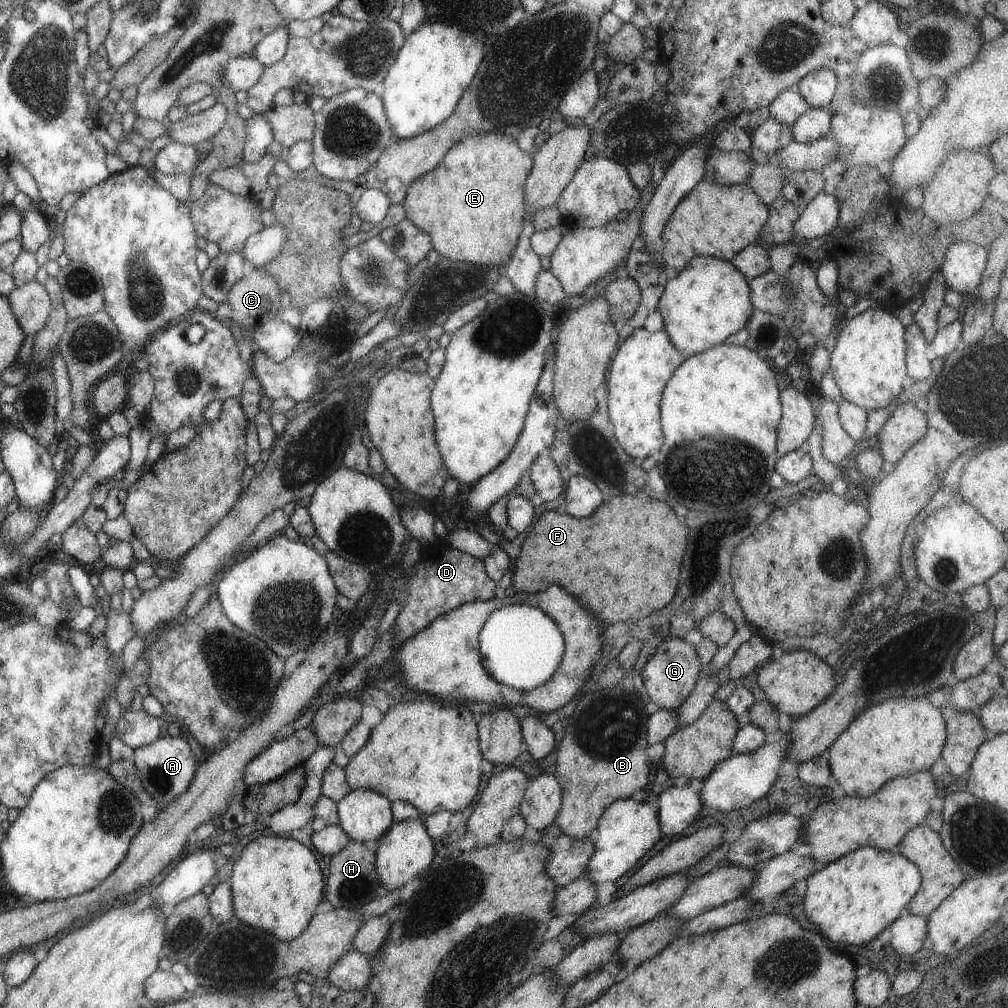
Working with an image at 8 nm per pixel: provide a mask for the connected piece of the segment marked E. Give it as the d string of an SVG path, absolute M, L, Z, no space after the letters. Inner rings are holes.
M479 134L481 138L463 138L455 146L449 148L445 158L421 178L414 178L406 188L402 206L406 219L423 228L431 238L431 248L445 254L445 258L455 258L461 262L477 264L477 266L497 266L507 258L515 246L517 232L523 220L523 196L521 186L532 167L529 152L521 152L513 138L501 138L501 134Z

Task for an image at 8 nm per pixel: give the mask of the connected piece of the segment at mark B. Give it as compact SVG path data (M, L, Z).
M621 682L607 688L607 690L601 690L601 692L595 692L595 704L591 704L589 708L583 708L579 716L571 716L571 720L567 723L567 728L563 733L562 739L559 741L556 752L556 777L561 785L561 802L559 810L555 815L553 824L560 830L560 834L563 834L573 840L581 841L595 828L599 817L604 813L604 810L617 799L629 799L631 794L636 790L646 788L649 784L649 765L646 759L646 732L644 726L646 725L647 715L643 711L645 708L646 698L641 698L635 693L626 692Z

